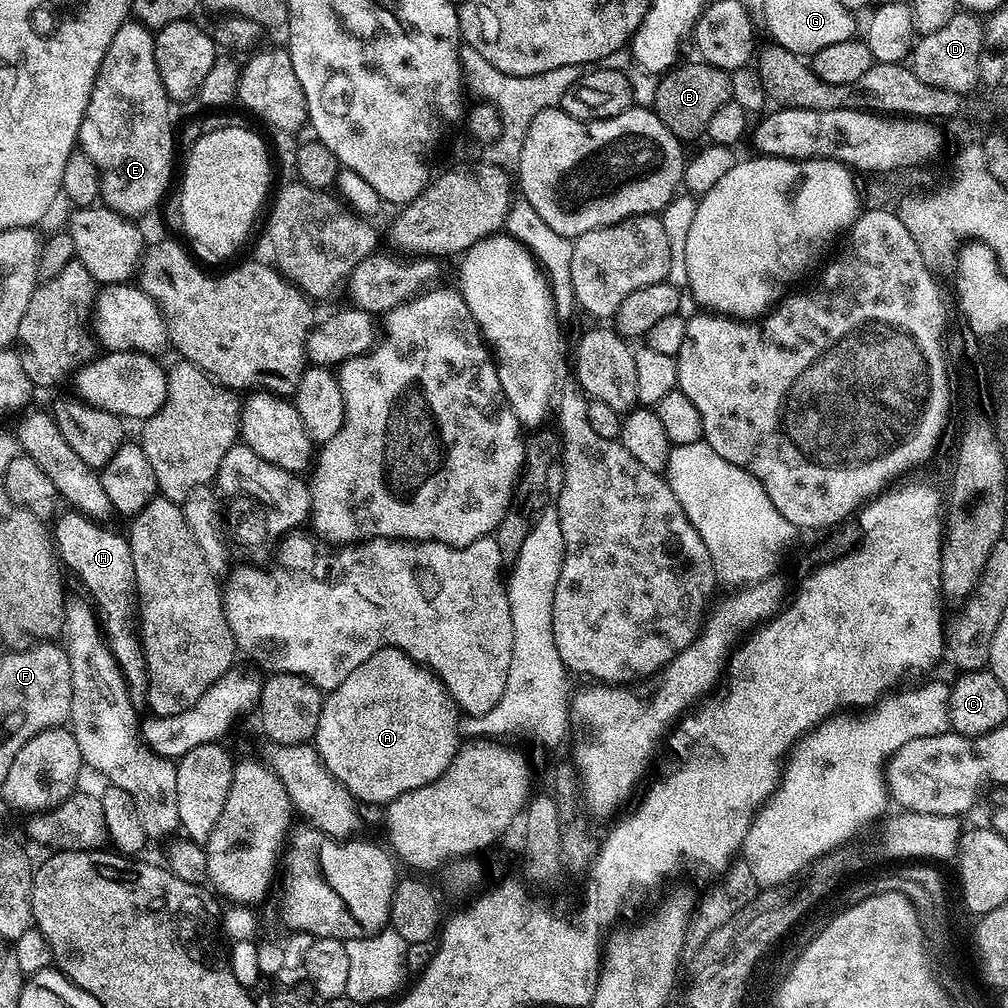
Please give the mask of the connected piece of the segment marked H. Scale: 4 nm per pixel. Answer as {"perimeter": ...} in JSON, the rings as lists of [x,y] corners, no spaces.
{"perimeter":[[[68,510],[54,524],[54,543],[60,563],[69,573],[80,579],[80,584],[92,595],[91,603],[102,621],[102,632],[108,641],[108,649],[116,659],[116,664],[124,676],[130,694],[130,702],[137,710],[148,708],[148,671],[144,647],[138,635],[138,601],[136,579],[134,578],[134,558],[130,558],[127,535],[103,528],[91,516],[77,510]]]}

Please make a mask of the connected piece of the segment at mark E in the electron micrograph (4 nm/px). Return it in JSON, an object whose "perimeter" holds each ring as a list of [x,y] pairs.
{"perimeter":[[[129,18],[122,26],[118,26],[118,34],[114,34],[110,50],[106,50],[98,66],[90,102],[86,106],[86,114],[80,127],[78,148],[92,159],[94,166],[100,171],[103,203],[121,216],[129,218],[140,218],[136,216],[150,211],[156,203],[159,205],[165,199],[164,191],[172,180],[174,128],[172,132],[172,116],[168,113],[170,101],[158,74],[158,62],[154,62],[155,41],[153,29],[135,18]]]}

